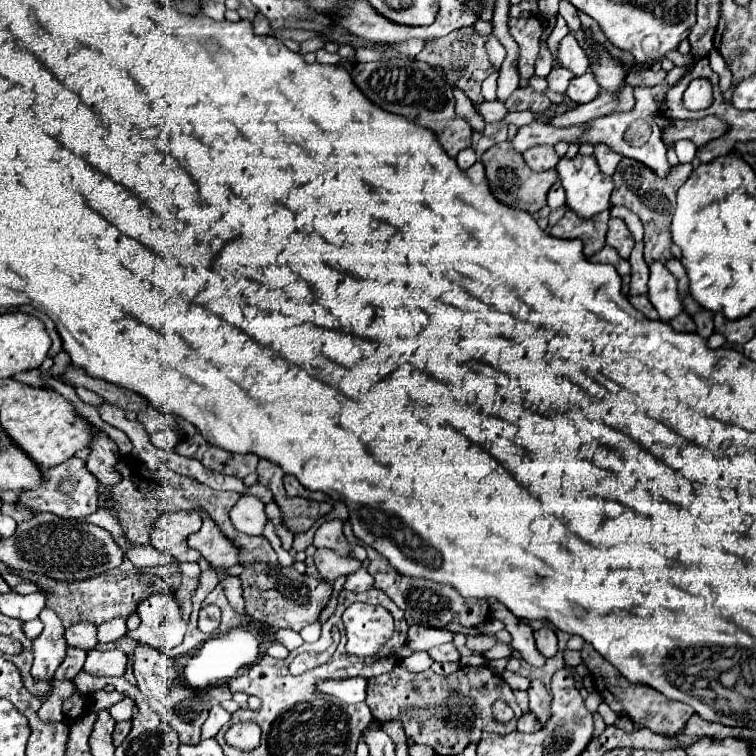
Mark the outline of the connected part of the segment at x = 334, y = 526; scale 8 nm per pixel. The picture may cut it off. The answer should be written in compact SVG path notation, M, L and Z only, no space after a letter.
M328 520L328 522L320 524L320 528L316 530L316 536L314 536L314 546L316 548L320 548L320 546L332 548L340 554L346 554L350 550L358 560L364 560L366 550L362 550L360 546L348 544L348 540L342 534L342 526L344 526L344 520Z

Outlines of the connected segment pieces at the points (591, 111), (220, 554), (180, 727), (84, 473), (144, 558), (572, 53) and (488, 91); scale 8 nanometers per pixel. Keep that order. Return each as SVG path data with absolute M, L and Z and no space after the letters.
M626 84L622 90L615 93L606 92L602 90L602 94L596 96L594 102L582 104L572 112L566 112L562 116L556 116L550 120L550 126L556 128L566 128L566 126L574 126L574 124L584 124L590 122L594 118L612 114L612 112L630 111L634 107L634 88Z
M204 512L202 514L202 528L196 534L188 536L188 544L196 550L200 550L202 558L206 558L216 570L220 566L228 568L238 564L240 560L240 546L236 546L230 538L222 534L222 530L216 526L216 522Z
M138 642L134 648L132 670L138 682L138 690L144 694L148 706L168 720L168 724L178 732L184 744L198 744L202 734L202 724L206 720L206 702L202 702L202 694L198 690L192 690L182 682L178 682L178 672L174 662L160 648Z
M70 458L58 466L44 470L44 482L36 490L26 490L20 494L20 502L32 508L34 512L52 512L64 518L84 520L98 508L98 480L86 468L86 462L80 458Z
M133 544L130 548L134 549L130 551L129 559L137 568L167 565L173 561L173 557L170 554L157 551L151 544Z
M568 32L562 42L558 44L558 62L560 66L568 68L572 74L580 76L590 68L590 62L582 50L582 46L578 44L578 40L572 36L572 32Z
M498 72L490 74L490 78L482 84L484 100L496 100L496 78L498 78Z

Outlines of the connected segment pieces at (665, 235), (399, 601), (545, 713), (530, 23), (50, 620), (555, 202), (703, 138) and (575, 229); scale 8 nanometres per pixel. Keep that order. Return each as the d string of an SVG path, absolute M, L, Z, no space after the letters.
M624 158L612 176L614 192L612 192L610 200L614 202L614 206L630 208L634 214L640 216L640 220L644 224L644 258L648 264L654 264L654 262L666 264L670 258L674 258L670 252L670 248L672 248L670 218L676 208L676 190L680 188L680 184L684 184L688 180L690 172L692 172L692 164L676 164L662 178L652 168L640 164L632 158Z
M366 546L368 550L368 558L370 558L370 566L368 572L374 578L374 588L384 590L386 596L404 612L406 622L412 624L420 624L420 626L430 626L430 628L440 628L452 620L458 620L462 626L466 628L474 628L480 622L488 620L488 602L486 600L476 600L476 598L462 598L452 586L444 586L444 584L436 584L436 582L428 582L428 580L416 580L416 578L404 578L400 576L396 570L392 570L390 562L380 556L374 548Z
M532 680L528 694L530 694L530 710L532 710L532 714L536 714L538 722L542 726L546 726L548 720L550 720L550 704L552 704L550 692L546 690L546 686L540 680Z
M522 16L510 18L510 34L522 48L522 86L528 86L534 78L534 64L540 54L540 36L542 36L542 20L538 16Z
M44 608L38 616L44 622L44 630L38 638L32 640L32 674L34 678L52 678L56 668L66 658L66 640L64 626L54 610Z
M556 182L556 184L550 188L550 192L548 192L548 206L550 206L550 210L556 210L556 208L560 208L560 206L564 206L564 204L566 204L564 188L560 186L560 182Z
M706 116L702 120L670 120L662 132L662 138L666 146L674 146L678 140L692 140L696 146L704 146L724 132L726 124L720 118Z
M566 210L562 220L552 228L556 238L578 238L584 242L584 254L590 258L606 246L606 222L608 212L594 214L592 218L580 218L574 210Z

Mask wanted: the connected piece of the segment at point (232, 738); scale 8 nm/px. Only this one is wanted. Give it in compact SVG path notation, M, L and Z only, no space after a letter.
M242 722L242 724L234 724L228 732L226 732L226 740L228 744L232 744L234 748L240 750L252 750L260 744L260 728L254 726L252 722Z

